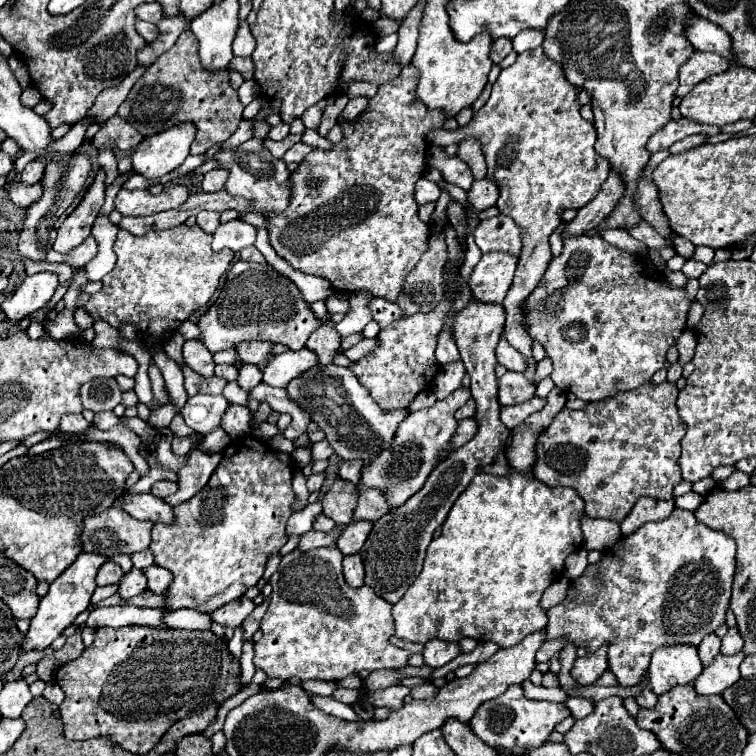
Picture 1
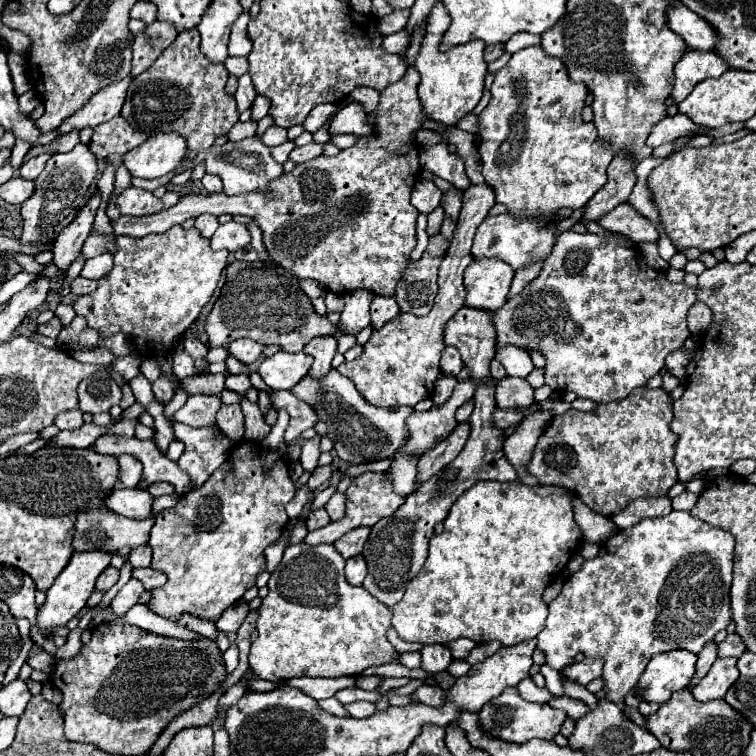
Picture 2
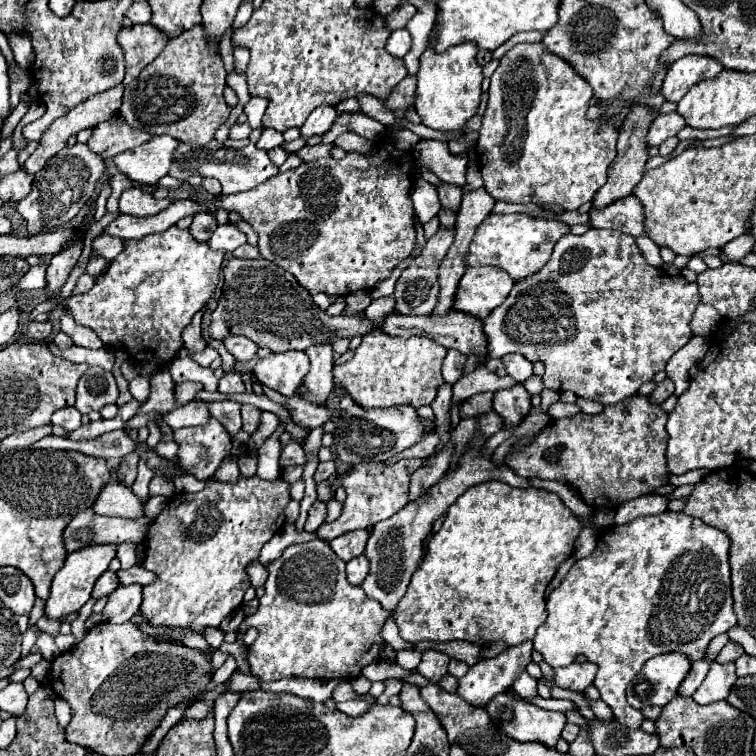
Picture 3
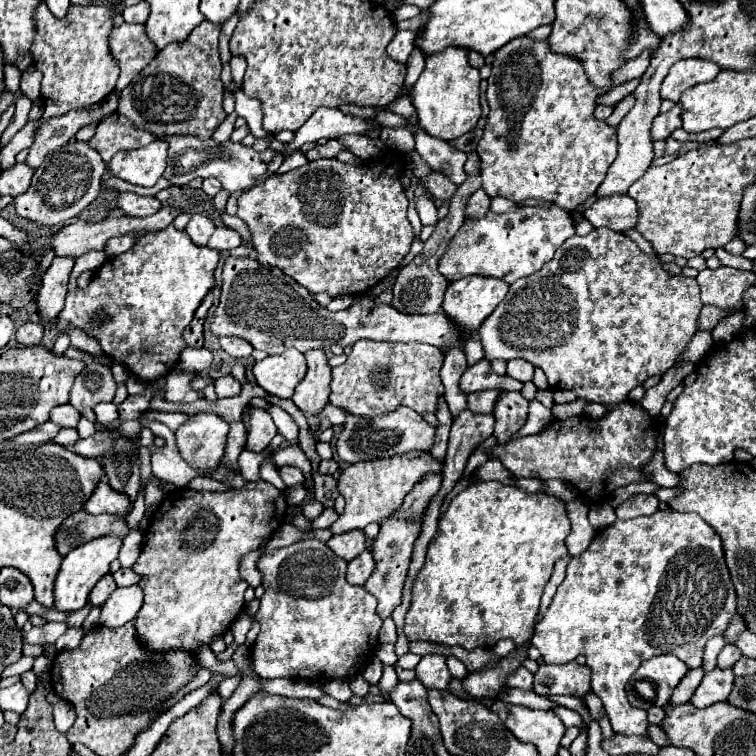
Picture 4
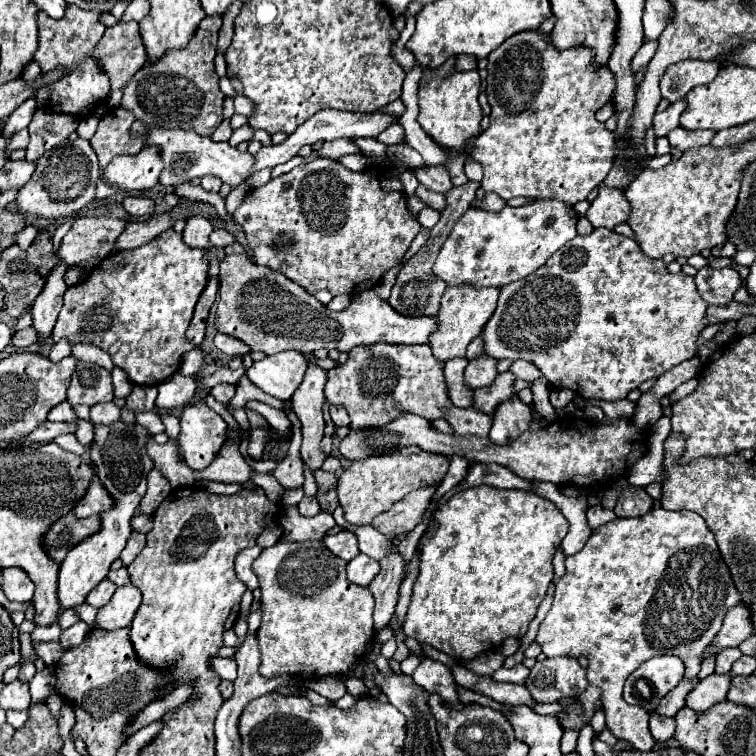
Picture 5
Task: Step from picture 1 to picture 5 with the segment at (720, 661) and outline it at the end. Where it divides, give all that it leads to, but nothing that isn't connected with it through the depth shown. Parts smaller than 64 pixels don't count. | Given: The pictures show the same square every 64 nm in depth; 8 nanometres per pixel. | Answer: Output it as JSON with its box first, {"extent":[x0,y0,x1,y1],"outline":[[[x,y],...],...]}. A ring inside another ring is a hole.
{"extent":[684,674,730,712],"outline":[[[710,674],[708,678],[700,680],[694,686],[694,690],[688,694],[688,700],[684,702],[684,706],[688,706],[690,710],[696,710],[696,712],[704,712],[704,710],[712,708],[714,704],[726,700],[728,686],[730,686],[730,674],[724,674],[724,676]]]}

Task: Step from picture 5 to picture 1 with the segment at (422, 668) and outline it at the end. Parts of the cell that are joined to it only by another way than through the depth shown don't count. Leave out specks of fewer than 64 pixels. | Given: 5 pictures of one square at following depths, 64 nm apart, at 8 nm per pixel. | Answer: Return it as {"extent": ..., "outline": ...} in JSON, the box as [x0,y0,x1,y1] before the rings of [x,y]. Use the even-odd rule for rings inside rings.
{"extent":[422,640,460,670],"outline":[[[430,640],[424,646],[424,652],[422,652],[424,666],[430,666],[434,670],[440,668],[440,666],[444,666],[444,664],[448,664],[458,654],[460,654],[458,644],[454,644],[454,642],[442,642],[442,640]]]}

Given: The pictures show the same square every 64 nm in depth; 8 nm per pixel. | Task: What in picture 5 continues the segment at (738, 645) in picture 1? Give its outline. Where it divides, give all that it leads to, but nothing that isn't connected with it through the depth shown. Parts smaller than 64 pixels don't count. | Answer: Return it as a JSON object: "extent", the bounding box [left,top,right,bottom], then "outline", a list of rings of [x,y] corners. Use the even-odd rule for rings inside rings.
{"extent":[716,648,742,674],"outline":[[[726,648],[726,650],[722,650],[718,656],[716,656],[716,674],[728,674],[730,672],[730,668],[732,668],[732,664],[738,660],[738,658],[742,658],[742,652],[740,652],[740,648]]]}

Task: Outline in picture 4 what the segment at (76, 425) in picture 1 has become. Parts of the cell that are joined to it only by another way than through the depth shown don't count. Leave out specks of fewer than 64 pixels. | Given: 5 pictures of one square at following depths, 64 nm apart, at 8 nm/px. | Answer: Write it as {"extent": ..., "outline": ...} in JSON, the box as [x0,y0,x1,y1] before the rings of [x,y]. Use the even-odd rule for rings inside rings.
{"extent":[50,404,80,428],"outline":[[[64,404],[64,406],[58,406],[50,412],[50,420],[64,426],[64,428],[76,428],[76,424],[80,420],[80,414],[70,404]]]}

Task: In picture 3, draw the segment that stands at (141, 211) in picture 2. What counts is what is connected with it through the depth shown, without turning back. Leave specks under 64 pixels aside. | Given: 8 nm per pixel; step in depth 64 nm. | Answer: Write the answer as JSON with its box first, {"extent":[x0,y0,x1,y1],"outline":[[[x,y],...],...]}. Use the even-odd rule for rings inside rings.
{"extent":[120,188,170,216],"outline":[[[128,188],[120,196],[120,212],[130,216],[152,216],[164,210],[170,204],[168,198],[156,200],[152,194],[146,194],[138,188]]]}

